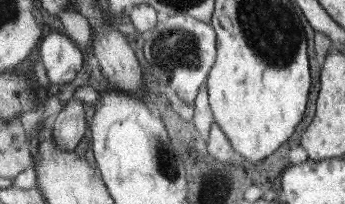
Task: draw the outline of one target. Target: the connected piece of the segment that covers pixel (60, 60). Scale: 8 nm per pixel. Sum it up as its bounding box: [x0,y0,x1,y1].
[36,33,83,88]

